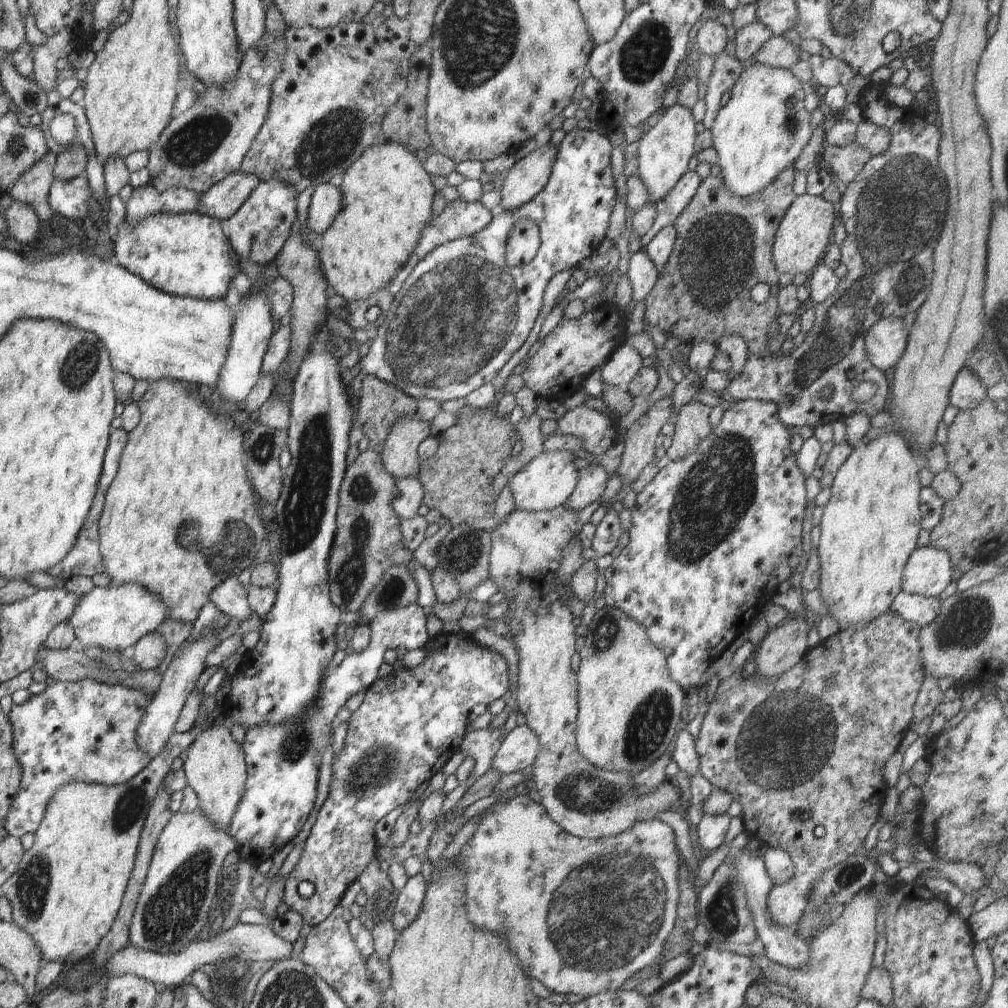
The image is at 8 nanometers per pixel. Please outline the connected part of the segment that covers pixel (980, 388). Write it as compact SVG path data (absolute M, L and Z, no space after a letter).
M962 367L955 376L949 392L949 404L959 410L977 406L987 398L987 387L970 368Z

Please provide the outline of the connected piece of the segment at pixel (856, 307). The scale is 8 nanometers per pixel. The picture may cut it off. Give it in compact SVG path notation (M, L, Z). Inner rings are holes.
M870 82L858 98L857 104L862 110L864 120L872 120L877 125L887 128L891 134L891 141L886 152L872 156L860 174L842 189L838 204L847 234L840 245L841 263L846 265L846 275L839 280L837 291L830 298L815 305L812 330L805 334L800 347L794 347L788 355L780 352L772 357L748 356L742 372L732 376L725 391L726 397L734 401L754 399L775 403L778 416L791 436L799 434L802 426L814 429L822 424L840 421L854 411L866 413L871 417L885 410L884 404L890 390L884 371L870 364L868 360L866 334L884 314L901 319L904 319L906 314L914 314L924 304L930 292L933 252L945 223L949 201L947 180L939 163L941 130L934 122L930 124L928 120L924 120L924 115L919 115L912 108L900 108L890 104L883 90L884 88ZM848 370L856 371L854 379L846 378ZM862 381L877 383L876 394L865 403L852 404L850 394ZM825 387L833 389L831 397L823 397Z

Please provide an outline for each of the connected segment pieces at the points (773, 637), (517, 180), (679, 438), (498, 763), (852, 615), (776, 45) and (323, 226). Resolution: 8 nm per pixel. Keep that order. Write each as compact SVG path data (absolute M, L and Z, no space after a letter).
M790 616L770 629L754 654L756 674L776 677L800 662L809 648L806 637L810 624L804 616Z
M548 142L515 162L500 188L498 209L513 212L544 190L557 154L557 146Z
M691 400L681 406L673 417L675 431L666 441L666 454L670 460L677 461L687 457L710 434L713 429L708 423L710 411L711 408L700 401Z
M526 724L516 725L502 741L491 766L501 775L529 771L540 749L540 741L532 729Z
M890 431L873 438L864 446L853 449L846 462L838 469L831 496L823 508L819 554L820 580L817 586L833 616L844 630L861 622L873 621L891 607L895 596L902 591L902 571L908 557L917 547L920 532L920 497L922 488L919 470L922 462L910 450L908 442L898 432Z
M772 35L770 40L753 56L754 63L789 69L801 58L806 57L801 47L784 35Z
M319 184L314 189L309 204L309 227L322 236L342 210L342 199L341 190L334 184Z

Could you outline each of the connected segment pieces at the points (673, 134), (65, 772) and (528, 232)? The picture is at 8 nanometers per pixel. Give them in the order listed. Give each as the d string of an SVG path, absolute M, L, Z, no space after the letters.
M678 102L666 109L661 119L652 127L644 128L644 135L639 140L637 174L650 191L648 203L655 204L676 186L683 174L688 170L688 161L694 156L694 142L696 142L696 124L691 109Z
M94 679L76 682L55 681L40 694L30 695L23 704L13 704L7 714L13 728L13 753L21 766L17 795L5 818L4 828L20 839L27 832L35 833L45 815L46 805L55 790L70 781L114 786L124 784L141 773L151 758L137 741L137 728L150 704L151 696L140 689L109 685Z
M529 218L517 220L509 230L506 242L505 261L511 267L528 264L541 245L538 225Z

